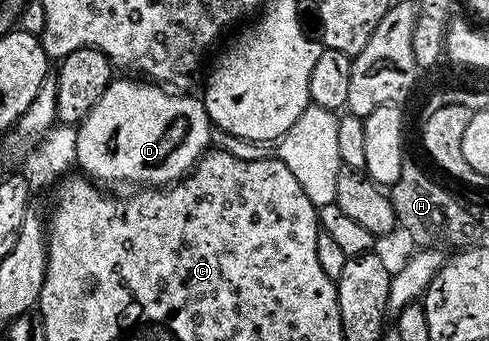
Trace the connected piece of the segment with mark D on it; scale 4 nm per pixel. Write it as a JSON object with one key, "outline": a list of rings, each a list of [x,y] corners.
{"outline":[[[137,76],[114,77],[98,102],[76,127],[78,167],[98,183],[134,182],[137,188],[160,188],[180,182],[211,146],[211,123],[205,103]]]}

